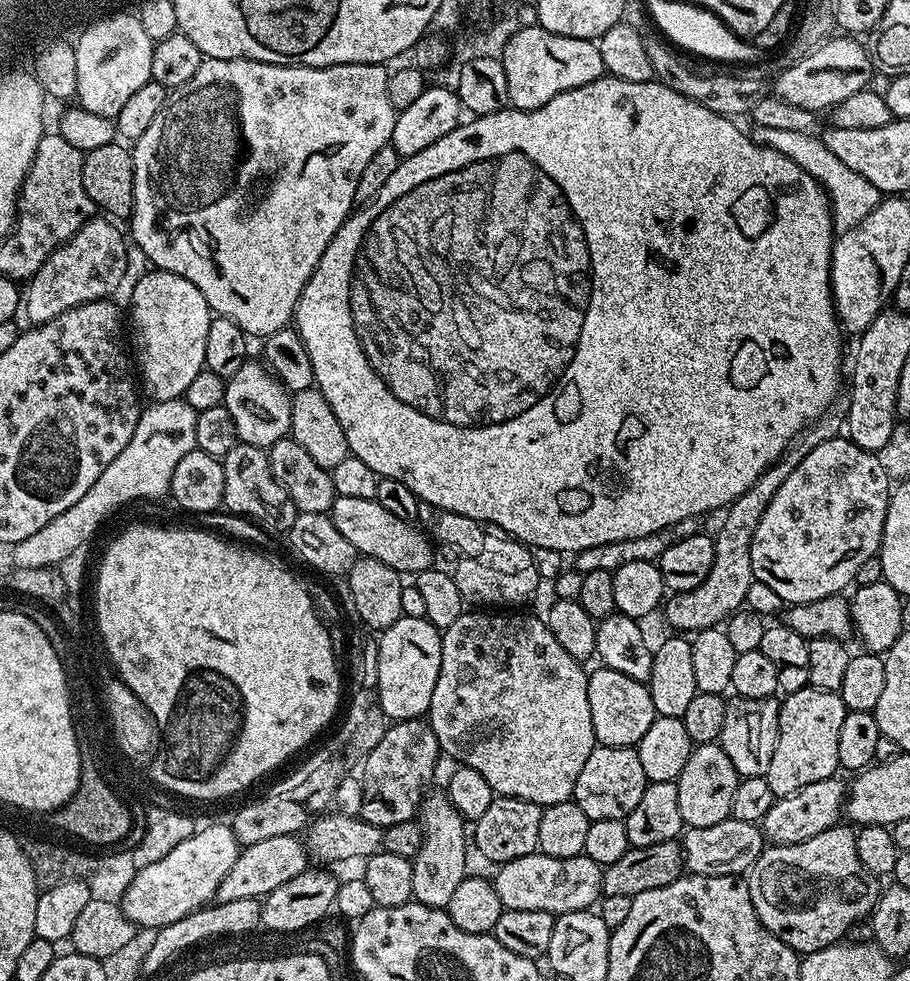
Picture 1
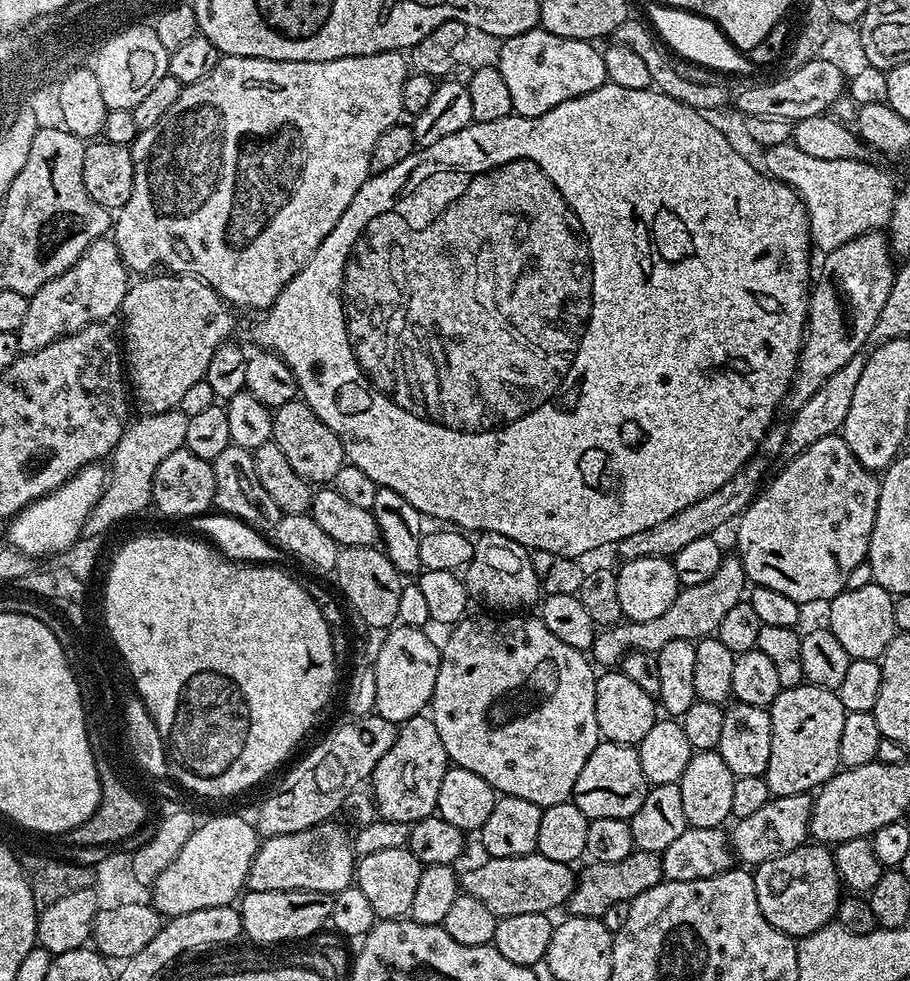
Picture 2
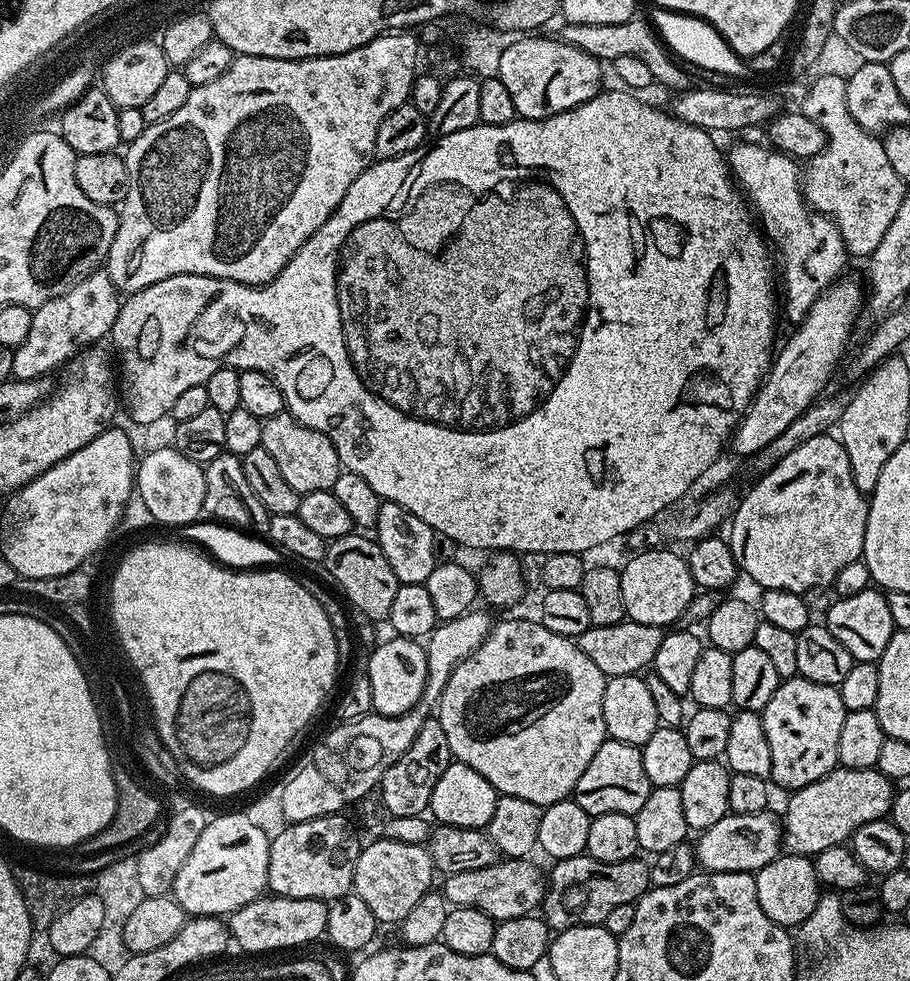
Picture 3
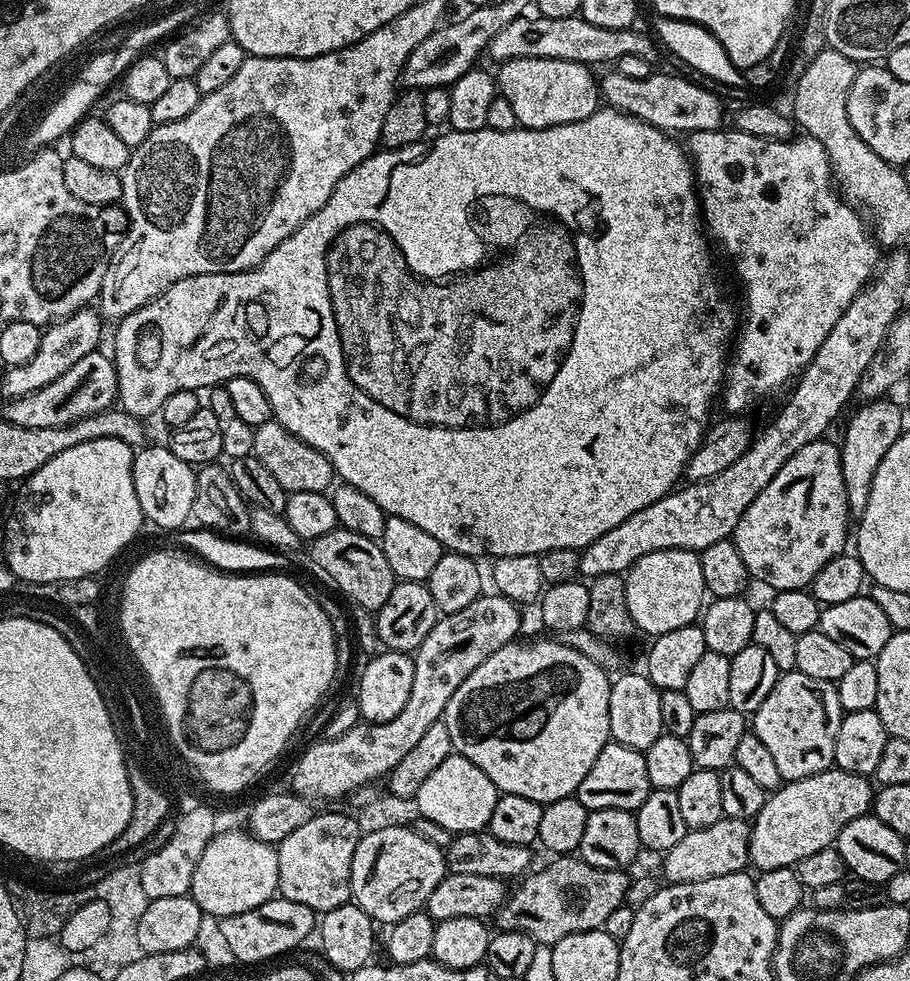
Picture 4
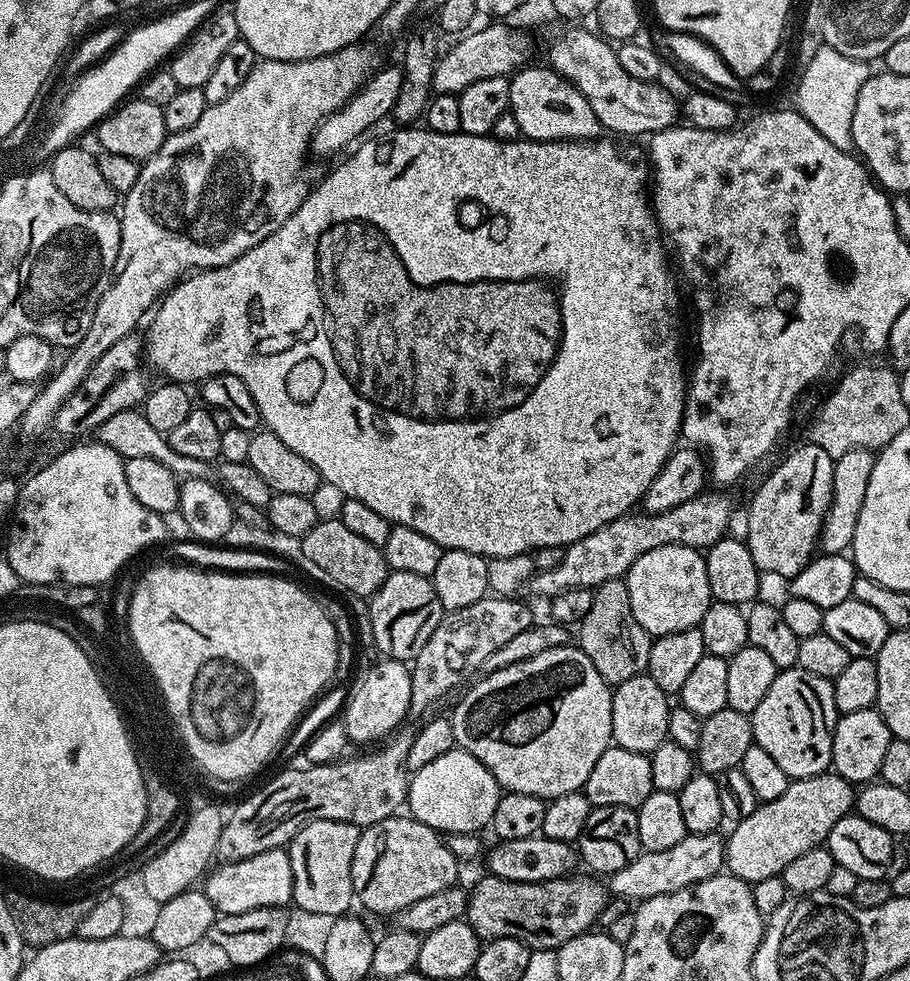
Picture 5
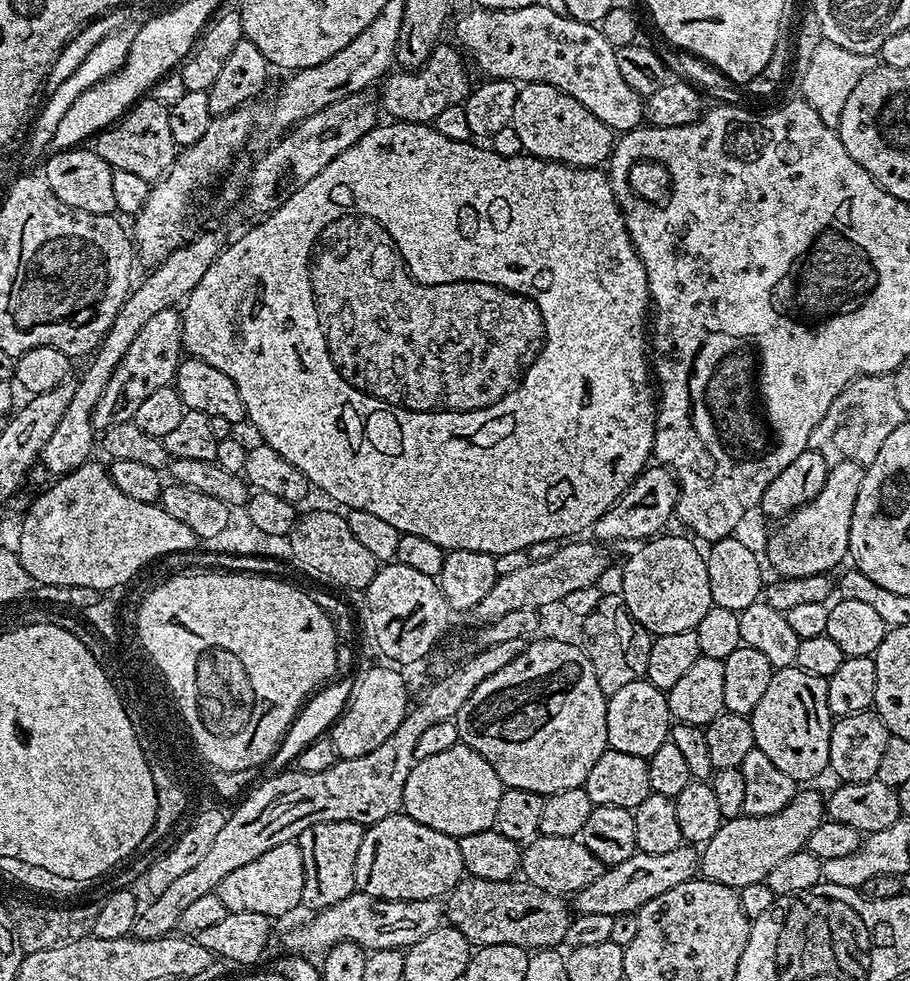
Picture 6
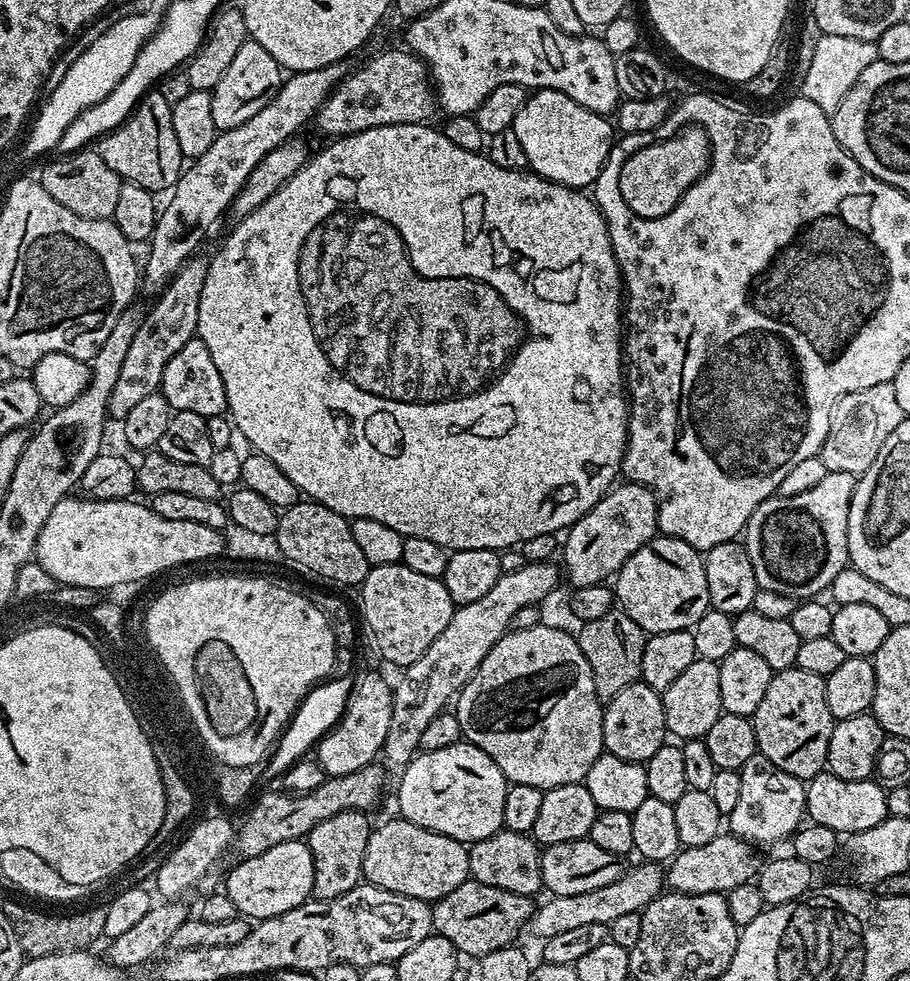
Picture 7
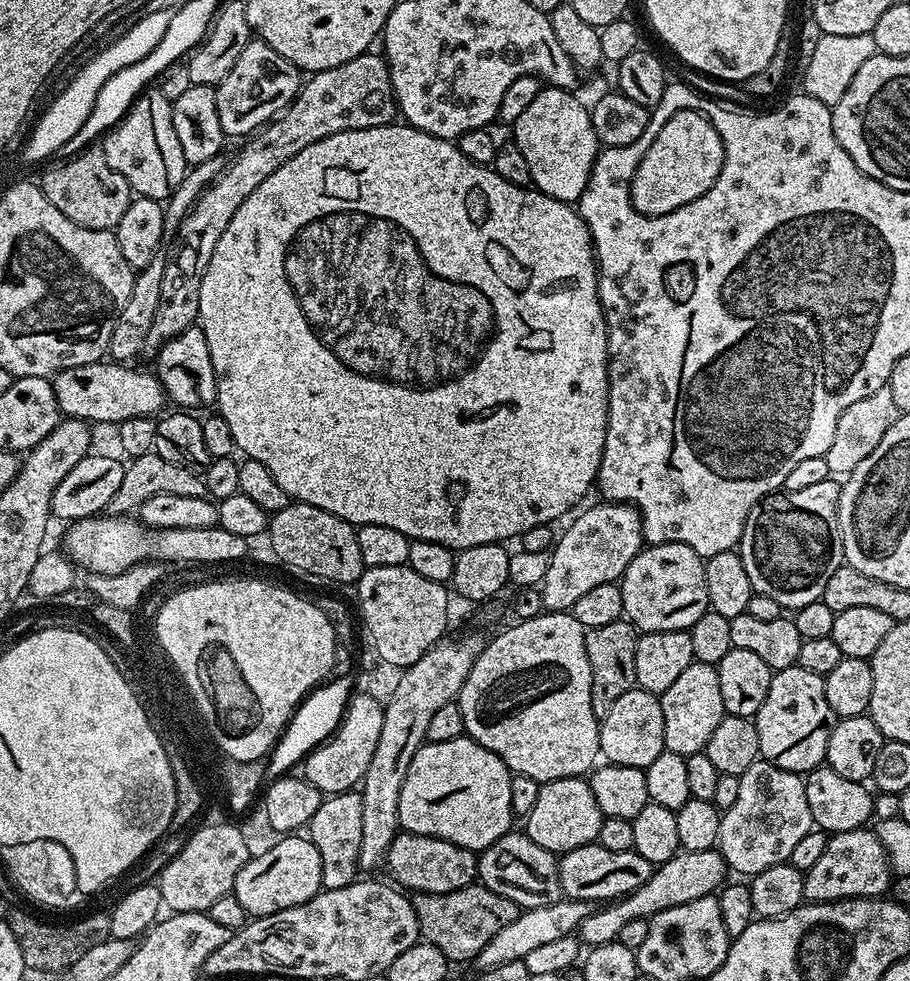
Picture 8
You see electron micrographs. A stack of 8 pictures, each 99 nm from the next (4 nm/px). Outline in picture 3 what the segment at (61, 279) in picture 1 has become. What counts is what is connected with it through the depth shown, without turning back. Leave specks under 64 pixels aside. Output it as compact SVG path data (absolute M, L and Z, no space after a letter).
M97 270L90 273L85 280L79 280L66 294L58 298L50 298L42 307L35 309L30 322L30 335L22 346L14 350L13 377L17 380L38 380L47 377L47 372L60 367L67 360L75 361L91 344L96 344L100 339L107 337L112 331L114 322L118 318L118 310L122 303L121 293L117 292L114 282L108 277L107 271Z

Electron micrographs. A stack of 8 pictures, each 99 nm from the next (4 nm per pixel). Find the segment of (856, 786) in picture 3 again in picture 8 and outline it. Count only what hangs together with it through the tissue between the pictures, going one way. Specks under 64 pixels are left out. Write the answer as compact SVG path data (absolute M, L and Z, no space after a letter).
M716 848L698 850L697 852L677 852L670 862L653 867L650 878L638 886L629 896L622 896L597 907L582 922L578 936L585 945L610 944L616 940L618 930L634 918L650 918L670 906L682 906L682 902L694 902L694 898L711 896L725 883L726 865L723 856Z

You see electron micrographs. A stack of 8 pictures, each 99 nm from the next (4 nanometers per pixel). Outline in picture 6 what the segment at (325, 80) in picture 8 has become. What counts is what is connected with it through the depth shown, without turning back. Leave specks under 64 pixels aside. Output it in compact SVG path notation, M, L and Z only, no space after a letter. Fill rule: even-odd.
M447 42L436 45L430 58L420 68L411 70L396 70L383 81L384 89L378 92L378 100L389 112L391 119L405 124L431 125L434 118L438 118L441 110L446 106L463 104L468 99L470 83L468 84L468 68L466 56L459 47L451 48ZM176 308L161 310L159 314L154 314L154 318L149 318L138 338L130 342L130 350L122 354L122 362L118 362L114 374L110 374L92 411L93 429L103 430L118 422L135 421L138 406L142 406L143 400L149 394L154 394L154 390L167 388L175 381L182 359L183 340L184 325L181 313Z

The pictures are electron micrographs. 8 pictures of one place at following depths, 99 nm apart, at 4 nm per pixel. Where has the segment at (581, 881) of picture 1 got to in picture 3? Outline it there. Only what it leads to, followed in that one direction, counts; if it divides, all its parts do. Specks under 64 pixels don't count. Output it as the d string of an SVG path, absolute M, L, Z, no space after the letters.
M500 858L482 870L466 870L462 874L443 877L442 891L449 905L454 908L477 908L497 922L531 916L544 900L546 876L532 865L528 858Z

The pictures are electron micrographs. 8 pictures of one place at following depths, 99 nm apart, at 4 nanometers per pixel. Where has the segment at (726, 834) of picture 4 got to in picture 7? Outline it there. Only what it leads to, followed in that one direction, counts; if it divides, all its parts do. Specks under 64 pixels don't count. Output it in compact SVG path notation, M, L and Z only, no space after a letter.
M640 862L637 865L637 868L629 867L617 880L610 882L610 886L598 886L598 890L589 890L587 894L549 895L548 901L533 911L527 931L533 932L538 938L537 941L543 942L554 938L554 934L562 934L565 930L578 926L586 926L593 922L610 925L614 918L619 918L622 914L643 912L651 900L661 895L666 884L666 872L656 862Z

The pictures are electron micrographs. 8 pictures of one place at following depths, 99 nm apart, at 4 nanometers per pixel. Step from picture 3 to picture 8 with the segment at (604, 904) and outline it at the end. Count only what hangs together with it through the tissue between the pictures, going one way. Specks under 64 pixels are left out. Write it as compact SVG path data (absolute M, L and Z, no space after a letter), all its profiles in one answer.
M473 882L462 890L454 890L446 894L420 894L414 900L416 917L423 943L438 946L449 961L474 958L502 930L502 926L510 926L514 918L521 914L519 904L510 902L510 898L502 898L502 894L494 894L494 890L485 888L479 882Z

